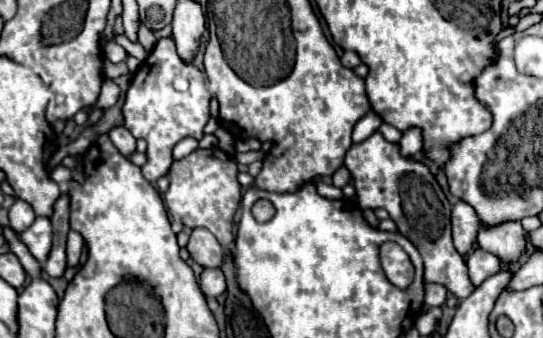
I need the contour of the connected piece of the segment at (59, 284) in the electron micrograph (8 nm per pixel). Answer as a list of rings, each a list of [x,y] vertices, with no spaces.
[[[44,271],[41,272],[41,276],[52,285],[59,300],[61,300],[64,297],[68,281],[66,281],[64,278],[51,278]]]

